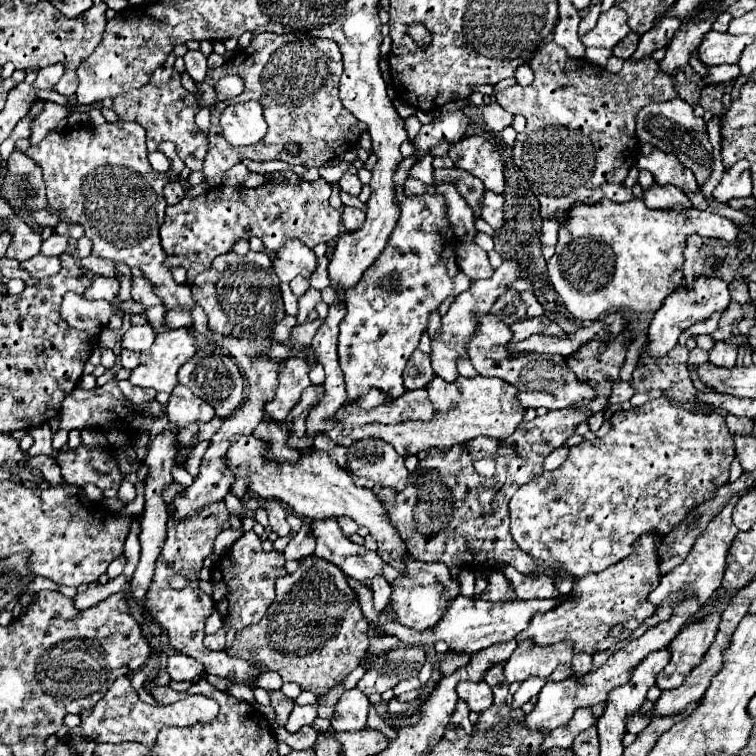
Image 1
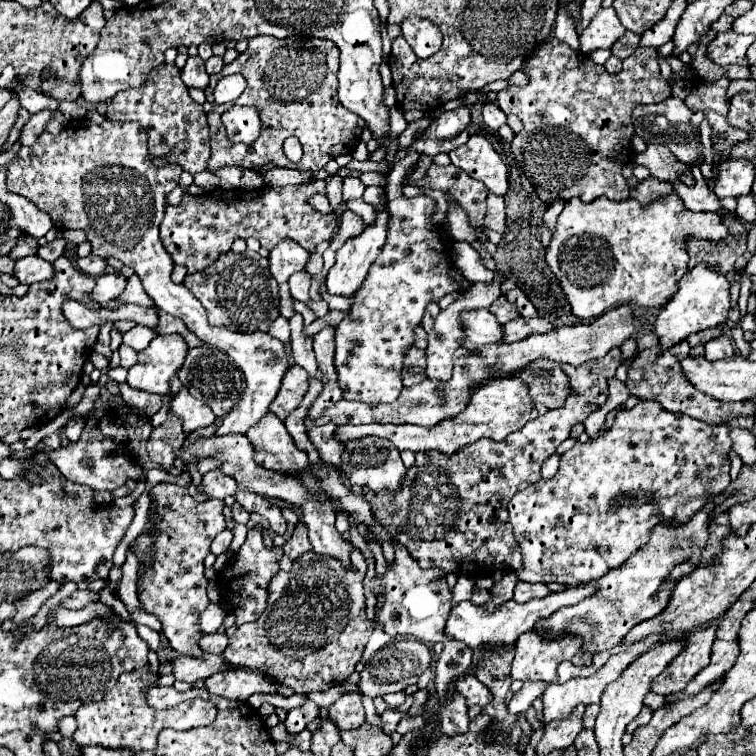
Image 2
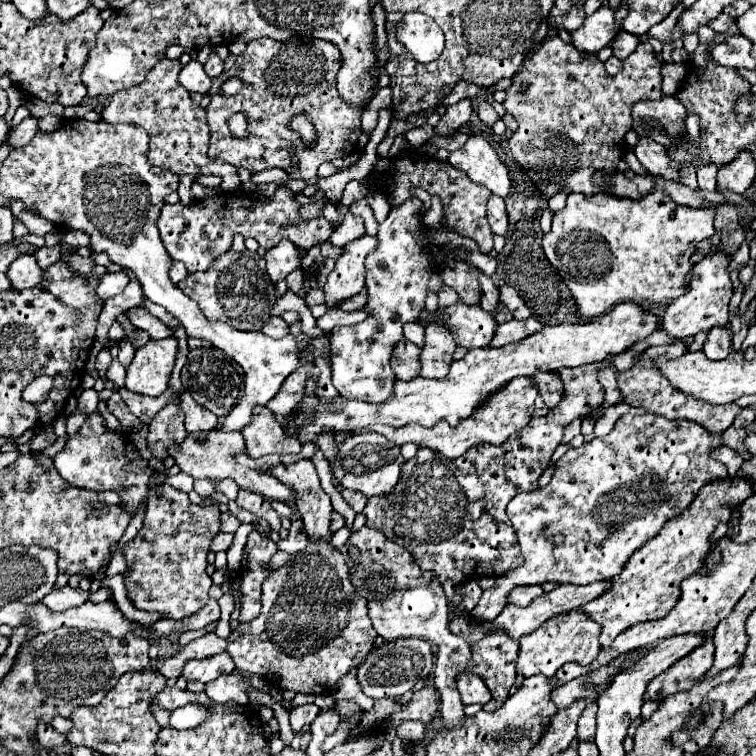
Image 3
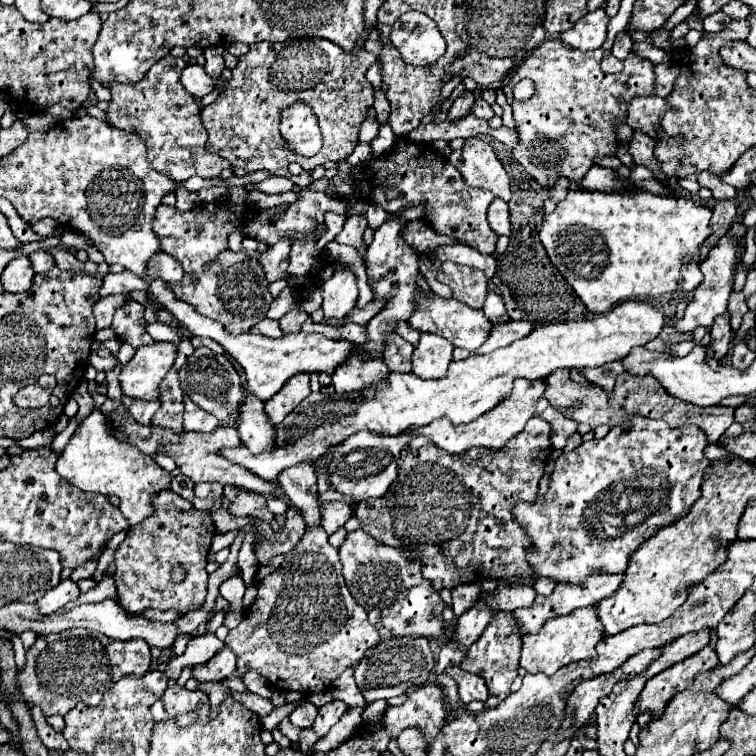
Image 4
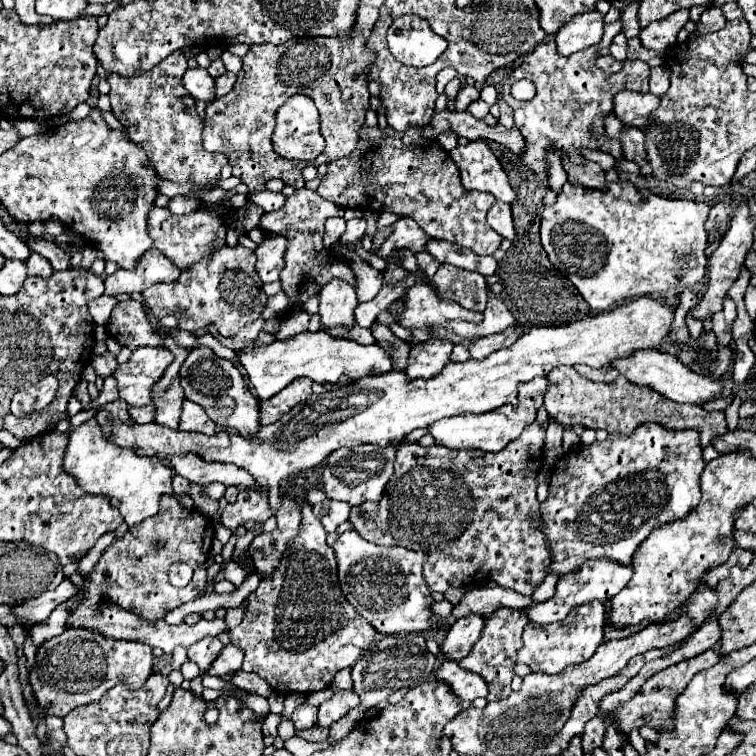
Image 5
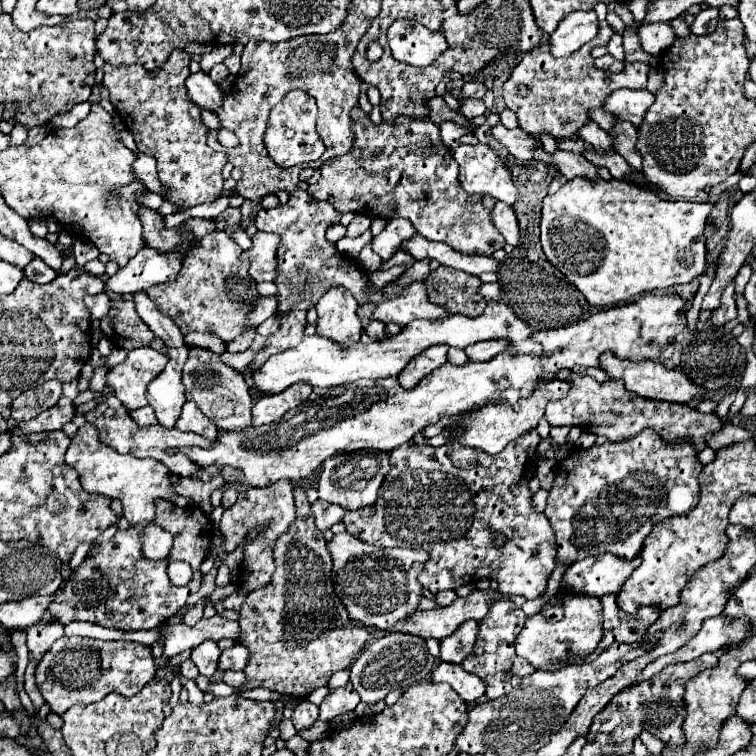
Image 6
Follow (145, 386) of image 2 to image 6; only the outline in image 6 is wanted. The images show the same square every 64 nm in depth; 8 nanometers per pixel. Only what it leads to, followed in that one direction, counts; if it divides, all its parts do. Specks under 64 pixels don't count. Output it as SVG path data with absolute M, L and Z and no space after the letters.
M136 348L130 350L126 360L106 374L106 386L128 410L146 406L146 386L160 374L160 368L168 362L166 354L156 352L154 348Z

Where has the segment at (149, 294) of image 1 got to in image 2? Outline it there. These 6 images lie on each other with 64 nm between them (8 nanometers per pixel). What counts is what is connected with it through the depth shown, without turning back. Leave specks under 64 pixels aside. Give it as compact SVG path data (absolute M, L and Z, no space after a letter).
M132 274L128 278L128 284L126 284L126 290L116 298L118 304L138 304L138 306L152 306L152 300L148 300L148 294L144 292L142 284L140 284L140 278L136 274Z

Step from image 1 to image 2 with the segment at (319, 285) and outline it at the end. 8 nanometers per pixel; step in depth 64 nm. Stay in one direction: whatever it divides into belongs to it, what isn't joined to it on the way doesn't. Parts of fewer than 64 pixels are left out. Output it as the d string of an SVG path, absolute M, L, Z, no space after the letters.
M314 252L310 255L305 270L311 275L315 275L323 269L324 261L320 254Z

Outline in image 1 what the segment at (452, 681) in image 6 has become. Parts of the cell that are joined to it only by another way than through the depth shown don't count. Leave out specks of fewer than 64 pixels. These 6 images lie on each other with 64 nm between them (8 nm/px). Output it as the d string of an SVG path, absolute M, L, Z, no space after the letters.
M460 682L458 696L466 700L468 708L474 712L484 712L492 706L492 690L484 682Z

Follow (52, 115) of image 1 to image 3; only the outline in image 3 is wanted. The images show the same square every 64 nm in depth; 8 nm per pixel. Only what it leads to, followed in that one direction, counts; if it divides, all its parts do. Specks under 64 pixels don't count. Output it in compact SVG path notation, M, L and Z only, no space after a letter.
M26 118L26 120L22 120L16 128L12 128L10 132L8 132L8 136L6 136L6 144L10 144L10 148L22 148L22 146L26 146L26 144L30 144L30 140L32 140L32 136L36 134L36 124L38 124L38 120L36 118Z

